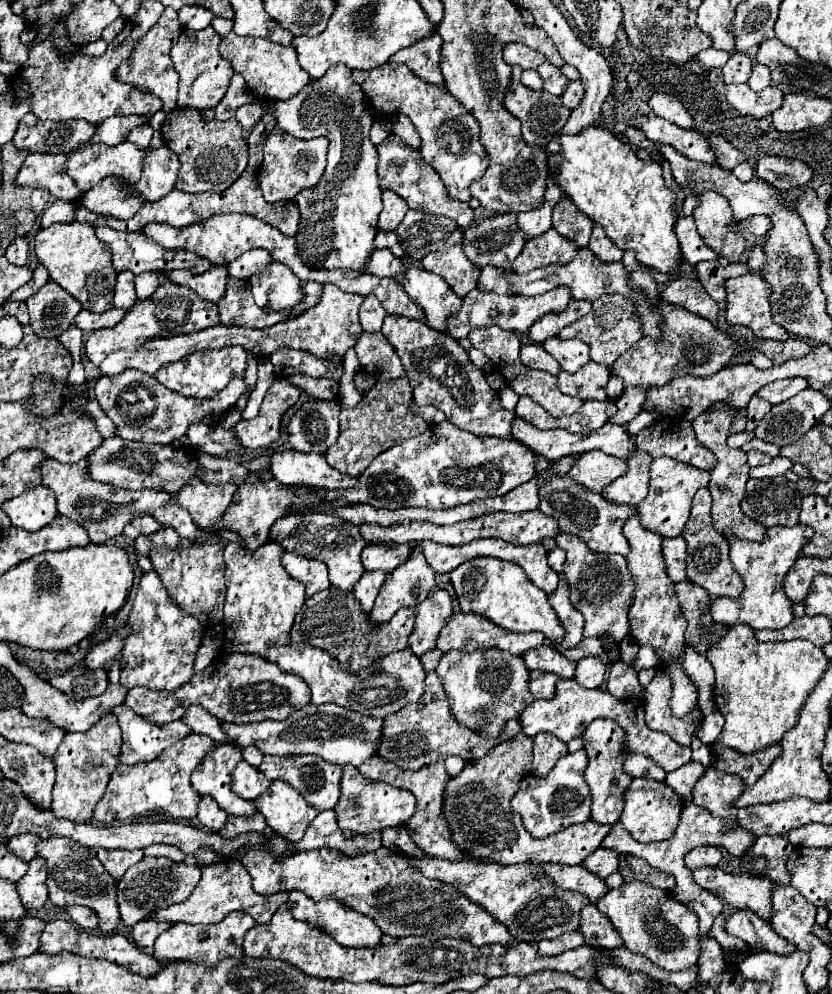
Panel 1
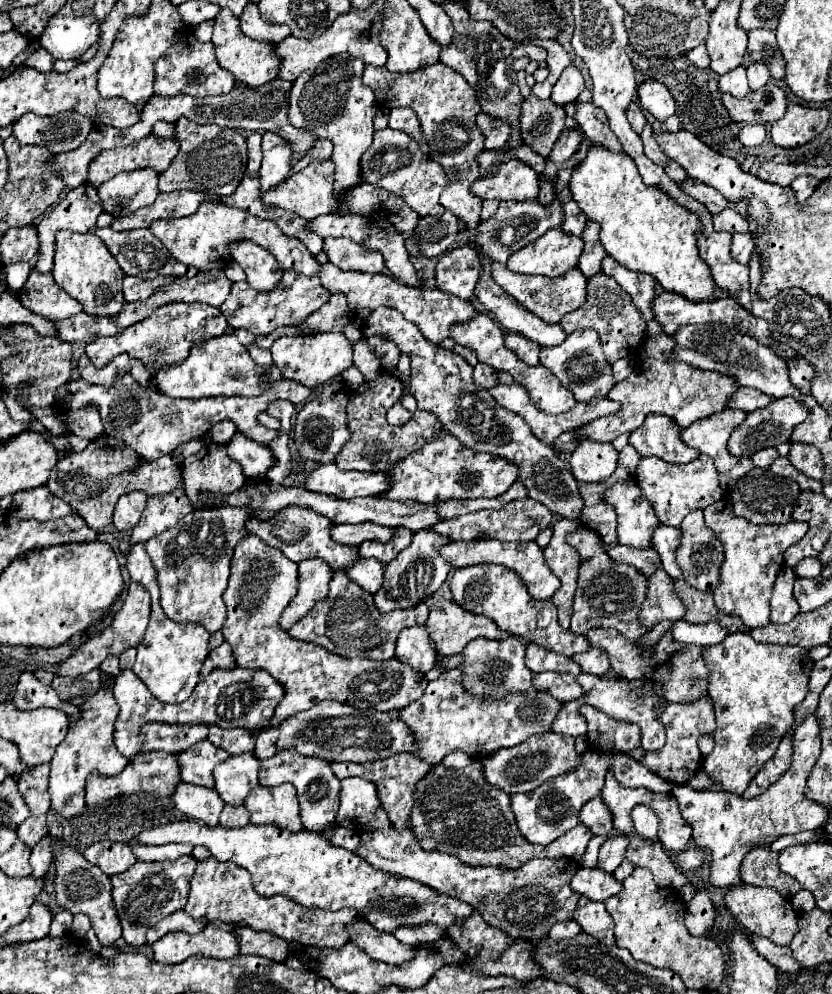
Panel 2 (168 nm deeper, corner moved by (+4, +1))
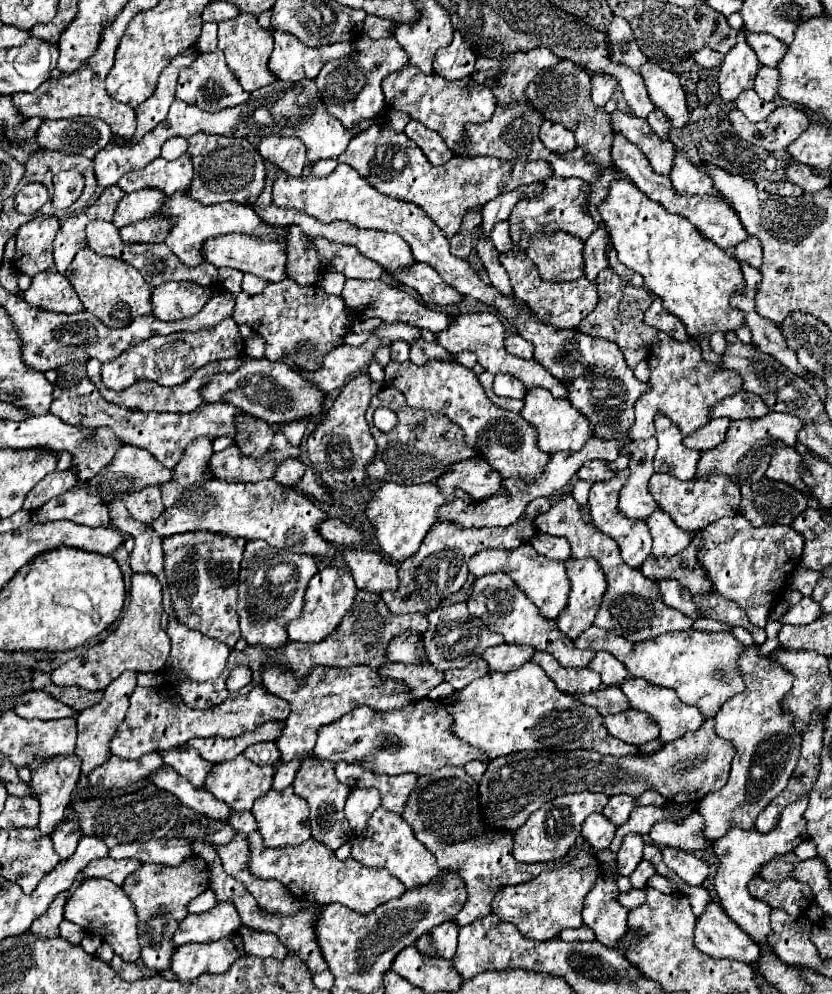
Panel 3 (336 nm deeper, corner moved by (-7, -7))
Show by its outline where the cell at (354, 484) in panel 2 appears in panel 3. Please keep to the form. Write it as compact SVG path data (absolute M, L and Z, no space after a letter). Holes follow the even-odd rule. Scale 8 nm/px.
M381 482L373 496L367 500L363 512L369 518L369 522L375 528L375 536L379 540L381 550L385 556L393 562L403 562L419 550L423 538L427 536L429 528L435 524L435 512L437 508L453 498L465 498L471 502L471 498L465 492L455 492L455 496L443 496L439 488L435 488L433 482L429 484L417 484L417 486L399 486L393 482Z

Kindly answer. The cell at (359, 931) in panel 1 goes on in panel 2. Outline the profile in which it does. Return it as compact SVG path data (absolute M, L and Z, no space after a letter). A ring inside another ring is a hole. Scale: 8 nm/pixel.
M356 922L348 928L348 936L354 944L358 944L370 958L386 962L386 964L404 964L416 956L414 946L406 946L398 942L392 934L380 932L372 928L368 922Z

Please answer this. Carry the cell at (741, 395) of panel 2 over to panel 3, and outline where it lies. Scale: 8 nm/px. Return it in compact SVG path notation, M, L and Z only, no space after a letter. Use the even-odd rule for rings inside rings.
M739 390L735 396L721 400L713 408L711 416L713 418L727 416L731 420L741 420L741 418L759 418L759 416L765 416L769 412L771 412L771 408L763 400L759 400L755 394Z

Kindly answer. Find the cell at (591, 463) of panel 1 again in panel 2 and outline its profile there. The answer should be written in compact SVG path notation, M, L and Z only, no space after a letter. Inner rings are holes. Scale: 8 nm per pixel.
M582 442L570 456L572 474L576 480L600 482L606 480L618 466L618 452L612 444Z

